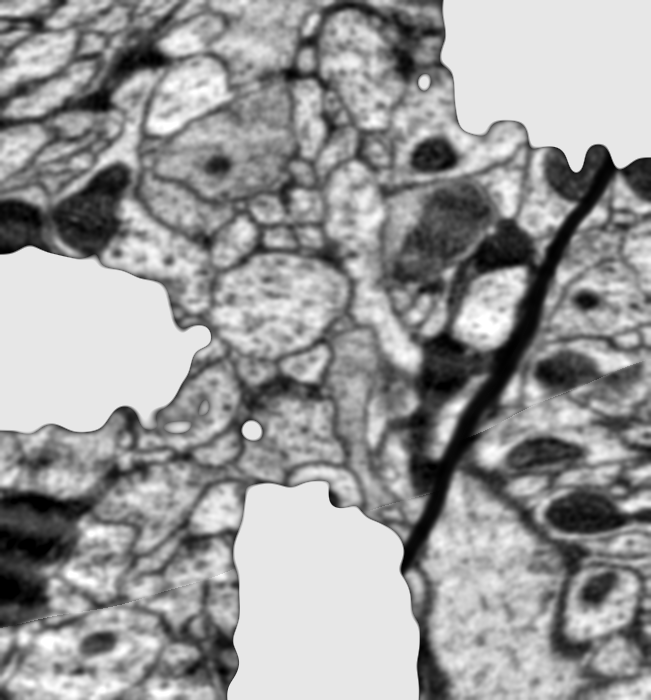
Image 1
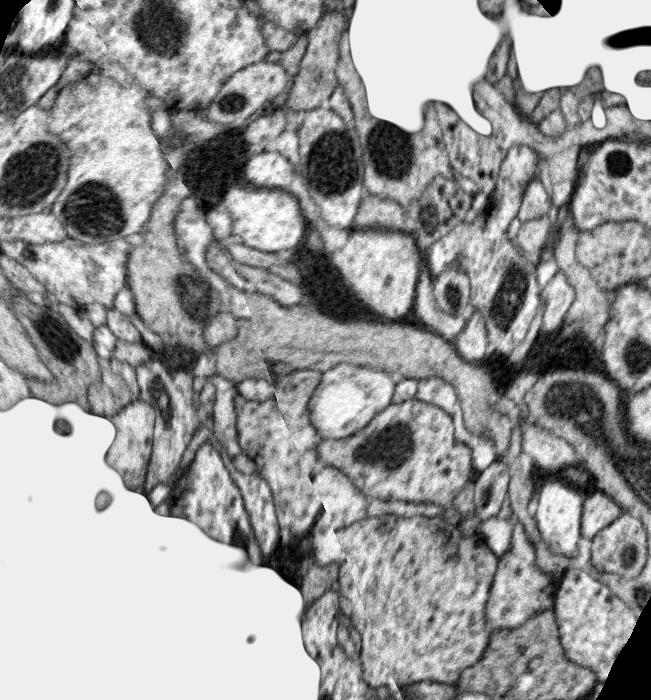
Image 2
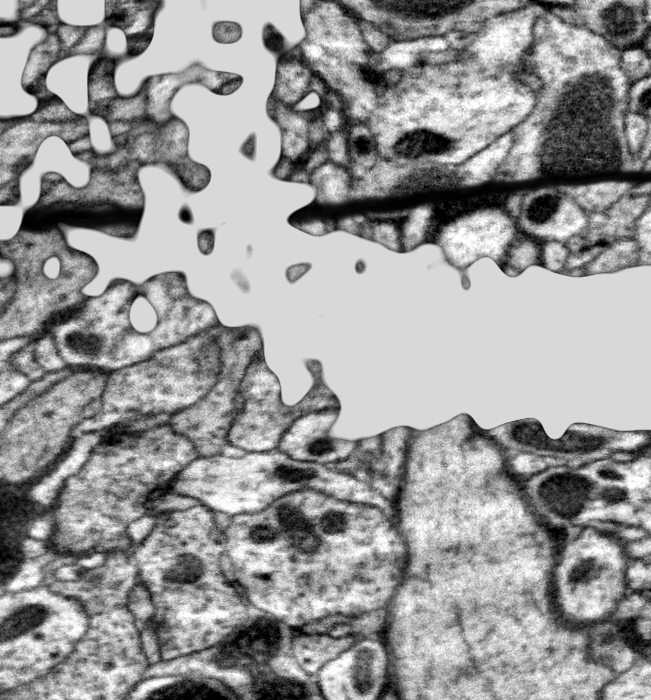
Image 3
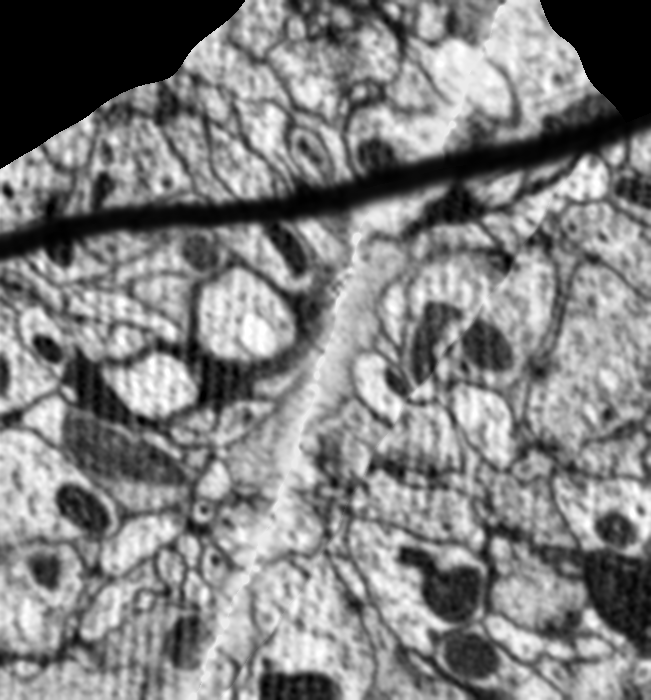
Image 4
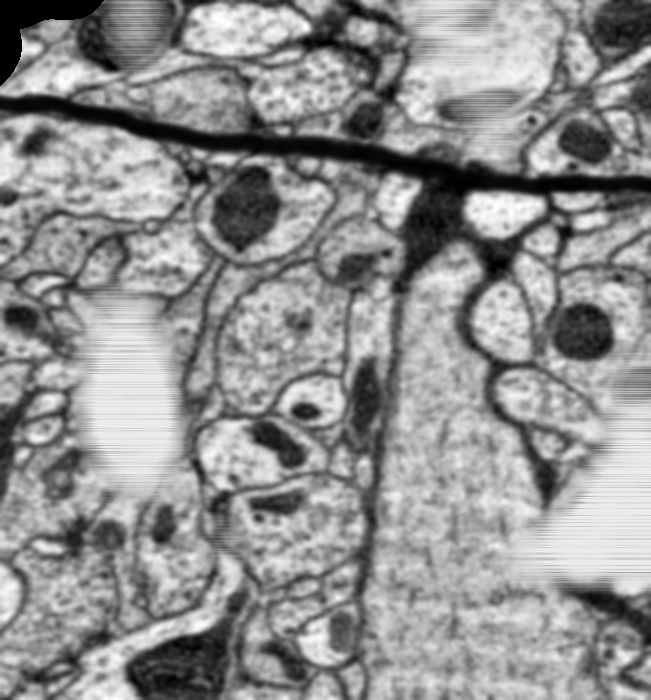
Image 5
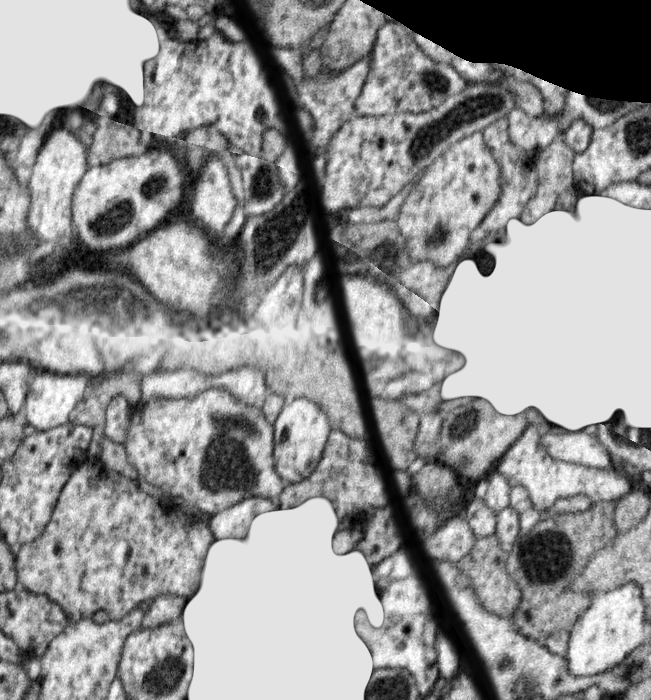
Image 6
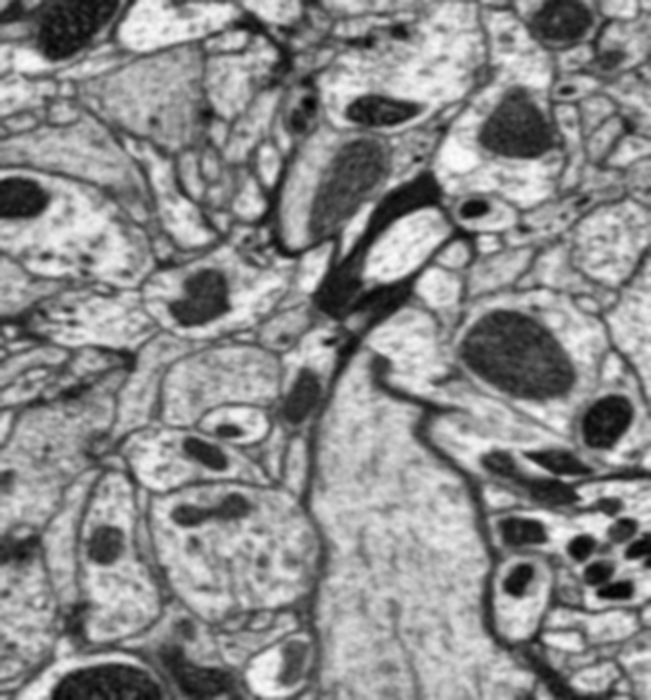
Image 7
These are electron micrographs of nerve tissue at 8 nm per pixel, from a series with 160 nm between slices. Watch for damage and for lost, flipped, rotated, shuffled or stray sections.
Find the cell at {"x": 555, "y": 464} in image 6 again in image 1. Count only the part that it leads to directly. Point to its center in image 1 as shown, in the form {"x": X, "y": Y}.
{"x": 311, "y": 127}

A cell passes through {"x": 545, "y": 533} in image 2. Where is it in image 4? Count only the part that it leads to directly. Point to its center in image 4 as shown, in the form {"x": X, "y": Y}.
{"x": 584, "y": 176}

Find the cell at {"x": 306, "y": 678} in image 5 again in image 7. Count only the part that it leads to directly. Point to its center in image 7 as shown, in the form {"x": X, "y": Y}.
{"x": 181, "y": 649}

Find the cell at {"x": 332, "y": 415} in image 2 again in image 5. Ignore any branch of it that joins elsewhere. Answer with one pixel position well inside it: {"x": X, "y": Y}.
{"x": 317, "y": 402}

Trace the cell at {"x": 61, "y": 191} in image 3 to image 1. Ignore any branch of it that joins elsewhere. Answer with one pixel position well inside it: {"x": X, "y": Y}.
{"x": 174, "y": 203}

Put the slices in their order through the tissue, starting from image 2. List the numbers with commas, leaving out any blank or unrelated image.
2, 6, 4, 1, 3, 7, 5

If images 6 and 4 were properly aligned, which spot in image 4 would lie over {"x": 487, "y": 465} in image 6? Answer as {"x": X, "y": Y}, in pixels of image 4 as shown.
{"x": 192, "y": 527}

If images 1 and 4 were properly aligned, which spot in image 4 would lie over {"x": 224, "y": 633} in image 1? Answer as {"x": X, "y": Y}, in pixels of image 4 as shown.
{"x": 635, "y": 381}

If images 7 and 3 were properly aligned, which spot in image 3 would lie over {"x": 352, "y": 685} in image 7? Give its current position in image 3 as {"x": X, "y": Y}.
{"x": 431, "y": 693}

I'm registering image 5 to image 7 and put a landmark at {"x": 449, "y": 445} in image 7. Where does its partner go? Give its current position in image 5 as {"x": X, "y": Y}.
{"x": 489, "y": 405}

